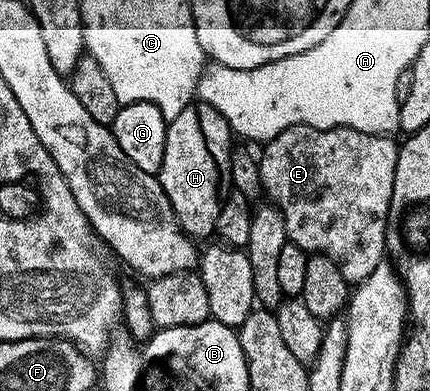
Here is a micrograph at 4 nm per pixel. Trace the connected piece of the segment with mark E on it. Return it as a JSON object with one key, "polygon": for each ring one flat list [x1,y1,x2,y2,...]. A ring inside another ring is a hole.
{"polygon":[[298,124,289,130,281,130,272,140,262,145,262,154,258,157,260,178,263,183,263,192,271,195,270,203,281,210,285,218,285,230,288,241,301,246,309,254,319,253,327,255,340,268,341,274,350,282,362,282,377,270,379,264,384,263,387,250,387,233,389,231,390,199,393,196,394,175,396,173,397,158,400,145,393,142,391,136,378,136,377,134,365,134,361,130,352,128,314,128]]}

